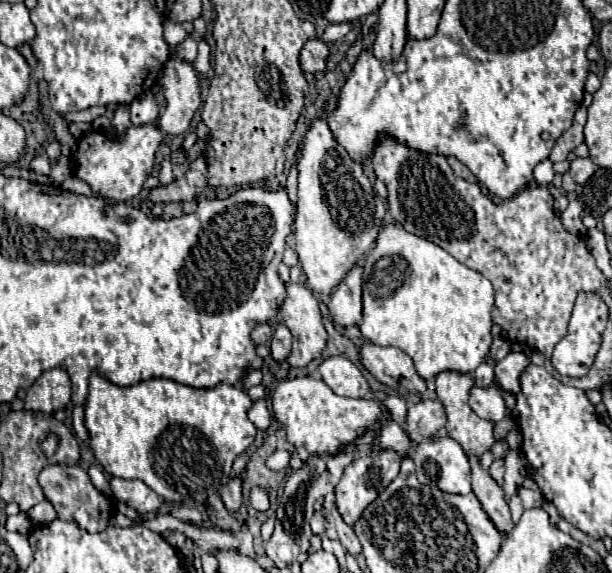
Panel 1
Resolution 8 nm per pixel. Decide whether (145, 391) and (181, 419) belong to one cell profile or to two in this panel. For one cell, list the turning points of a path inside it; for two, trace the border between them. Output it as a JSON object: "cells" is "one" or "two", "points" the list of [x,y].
{"cells":"one","points":[[162,406],[180,410]]}

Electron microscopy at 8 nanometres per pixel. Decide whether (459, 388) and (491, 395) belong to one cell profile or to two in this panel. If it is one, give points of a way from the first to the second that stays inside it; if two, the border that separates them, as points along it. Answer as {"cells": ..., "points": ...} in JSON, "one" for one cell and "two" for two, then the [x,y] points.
{"cells":"two","points":[[475,384],[472,386],[470,398],[468,398],[470,408],[480,418],[491,420],[495,423]]}

